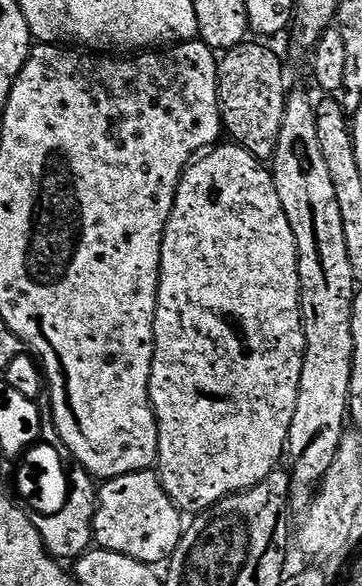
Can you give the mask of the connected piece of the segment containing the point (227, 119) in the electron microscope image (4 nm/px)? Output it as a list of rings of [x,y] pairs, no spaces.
[[[243,43],[221,58],[218,105],[222,108],[221,122],[225,132],[231,133],[234,136],[231,138],[253,157],[270,159],[274,156],[282,130],[288,96],[285,81],[288,77],[284,72],[283,58],[278,53],[276,55],[262,45],[250,44]]]

